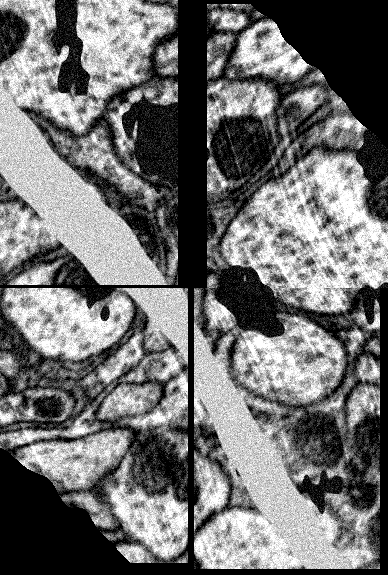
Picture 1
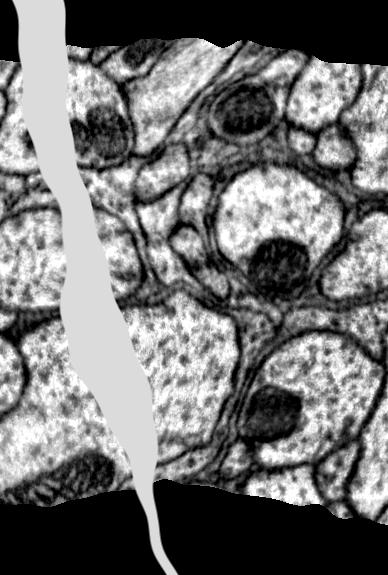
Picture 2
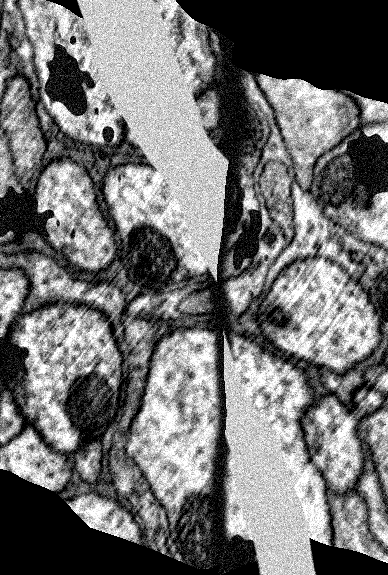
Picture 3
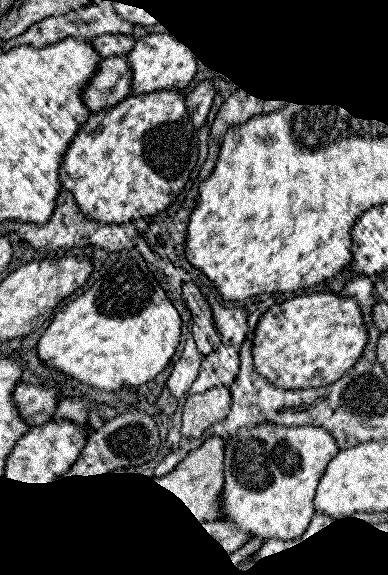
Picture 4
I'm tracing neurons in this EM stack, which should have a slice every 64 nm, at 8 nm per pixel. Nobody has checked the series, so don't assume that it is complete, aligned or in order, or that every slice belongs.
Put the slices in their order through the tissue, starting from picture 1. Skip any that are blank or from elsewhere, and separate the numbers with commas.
1, 4, 2, 3

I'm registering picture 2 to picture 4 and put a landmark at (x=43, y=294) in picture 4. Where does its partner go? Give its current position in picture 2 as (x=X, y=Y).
(x=363, y=257)

